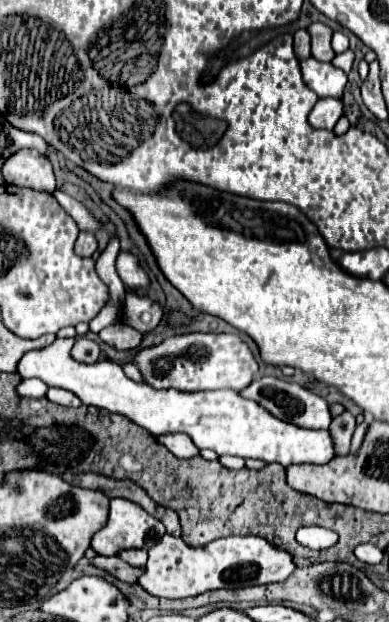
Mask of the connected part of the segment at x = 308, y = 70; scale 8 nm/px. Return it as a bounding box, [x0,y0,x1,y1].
[300,57,346,99]

